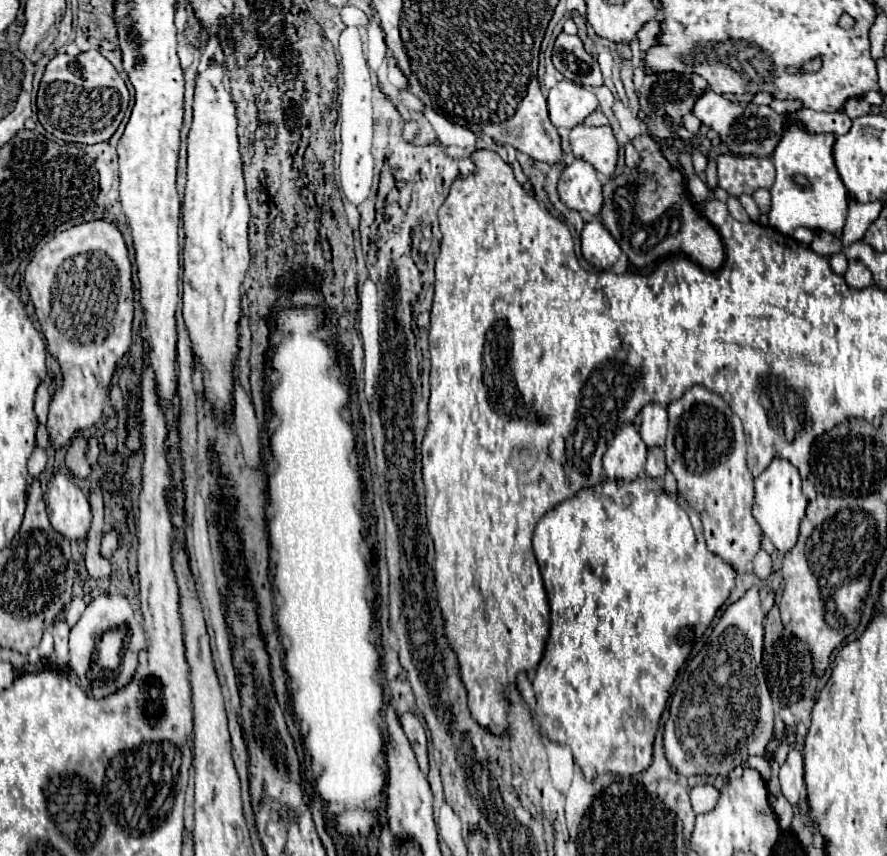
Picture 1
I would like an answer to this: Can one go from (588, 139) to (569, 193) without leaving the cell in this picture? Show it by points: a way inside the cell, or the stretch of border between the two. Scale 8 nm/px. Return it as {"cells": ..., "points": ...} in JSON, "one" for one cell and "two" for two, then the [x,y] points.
{"cells":"two","points":[[576,158],[583,159],[584,161],[588,161],[588,163],[594,165],[596,171],[598,171],[600,177],[602,178]]}

